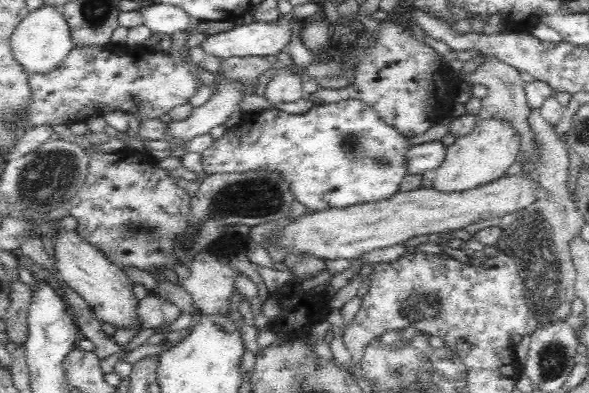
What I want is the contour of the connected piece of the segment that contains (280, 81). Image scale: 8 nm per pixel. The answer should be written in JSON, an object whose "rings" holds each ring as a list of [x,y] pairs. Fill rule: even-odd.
{"rings":[[[278,67],[265,88],[265,99],[273,105],[297,102],[302,98],[302,80],[290,67]]]}

